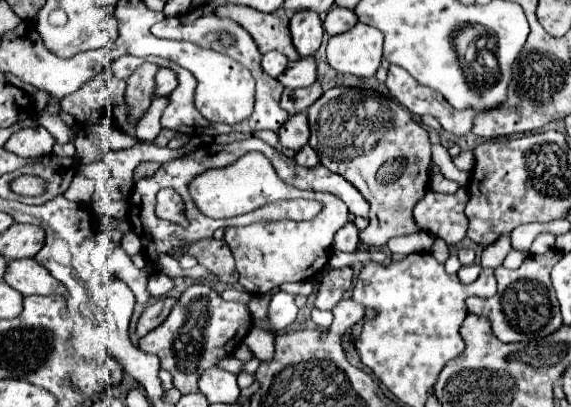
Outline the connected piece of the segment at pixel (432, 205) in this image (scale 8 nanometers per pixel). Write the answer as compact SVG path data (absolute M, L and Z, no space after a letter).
M459 187L457 193L445 195L427 191L425 197L415 205L415 223L433 237L443 239L447 245L457 245L467 233L467 217L463 213L469 193Z

